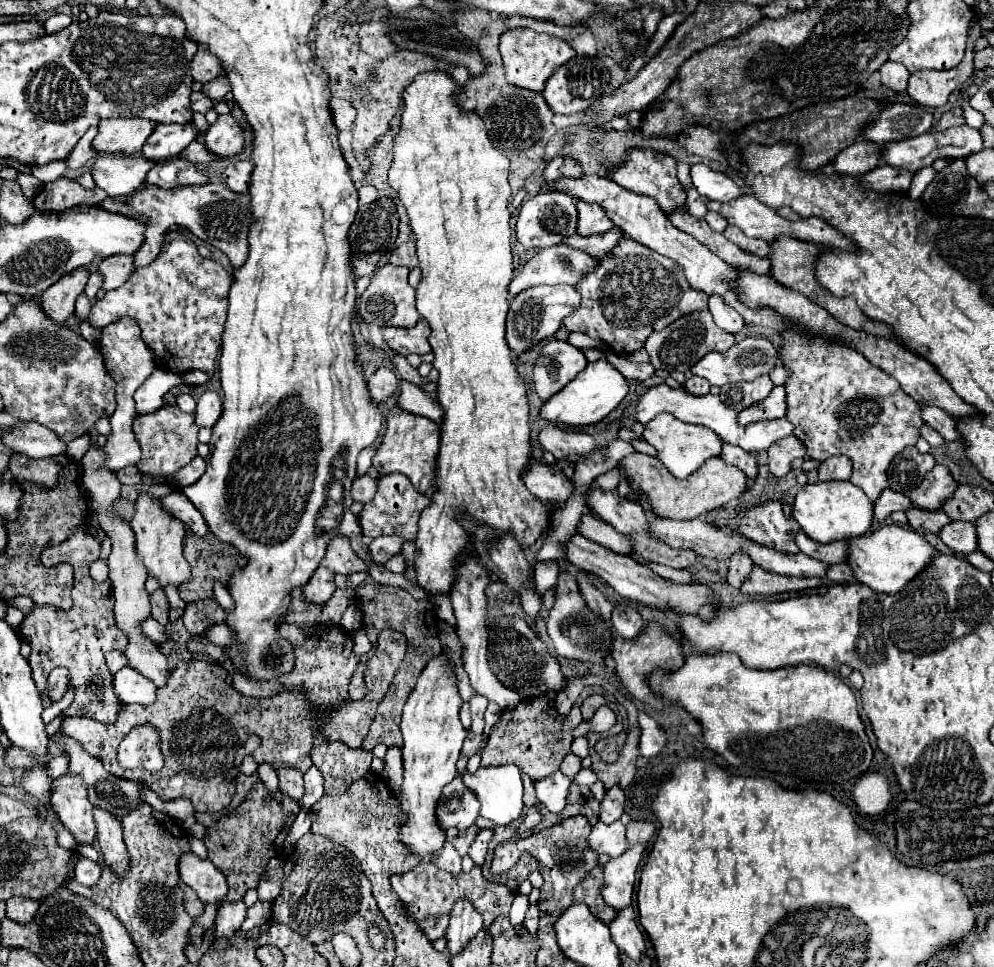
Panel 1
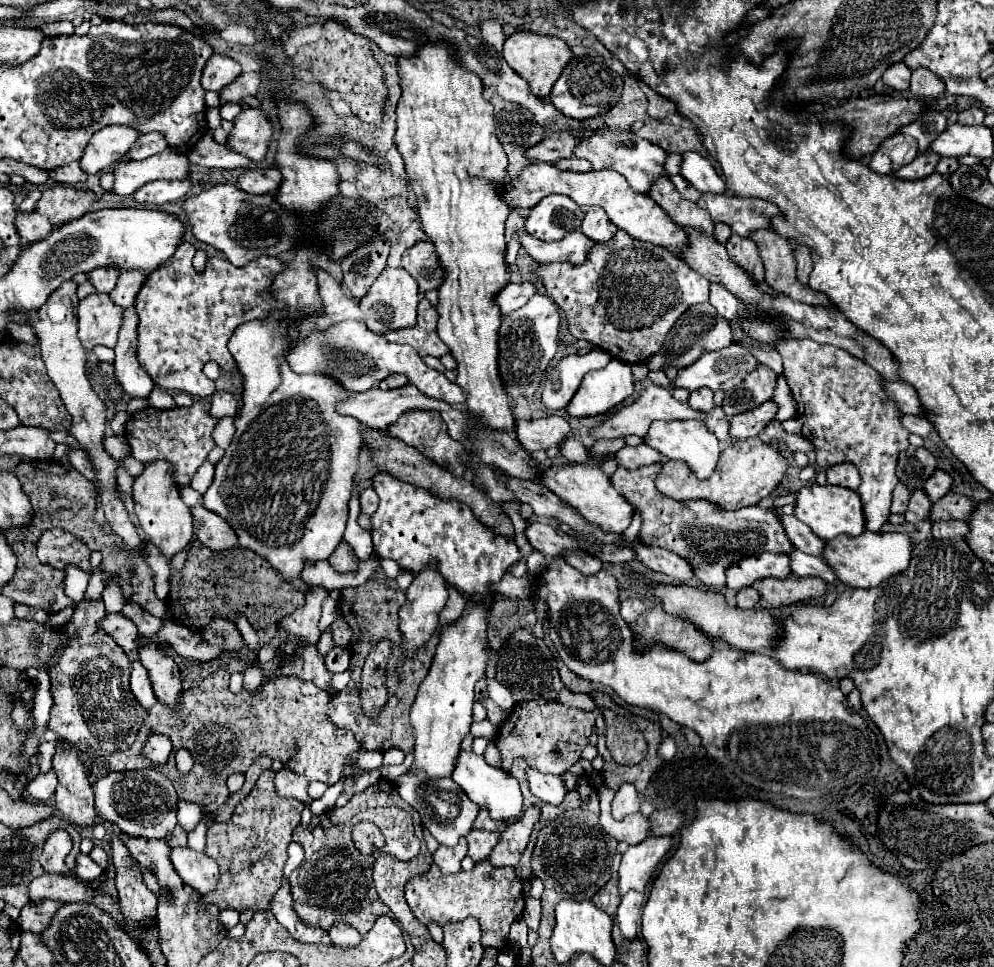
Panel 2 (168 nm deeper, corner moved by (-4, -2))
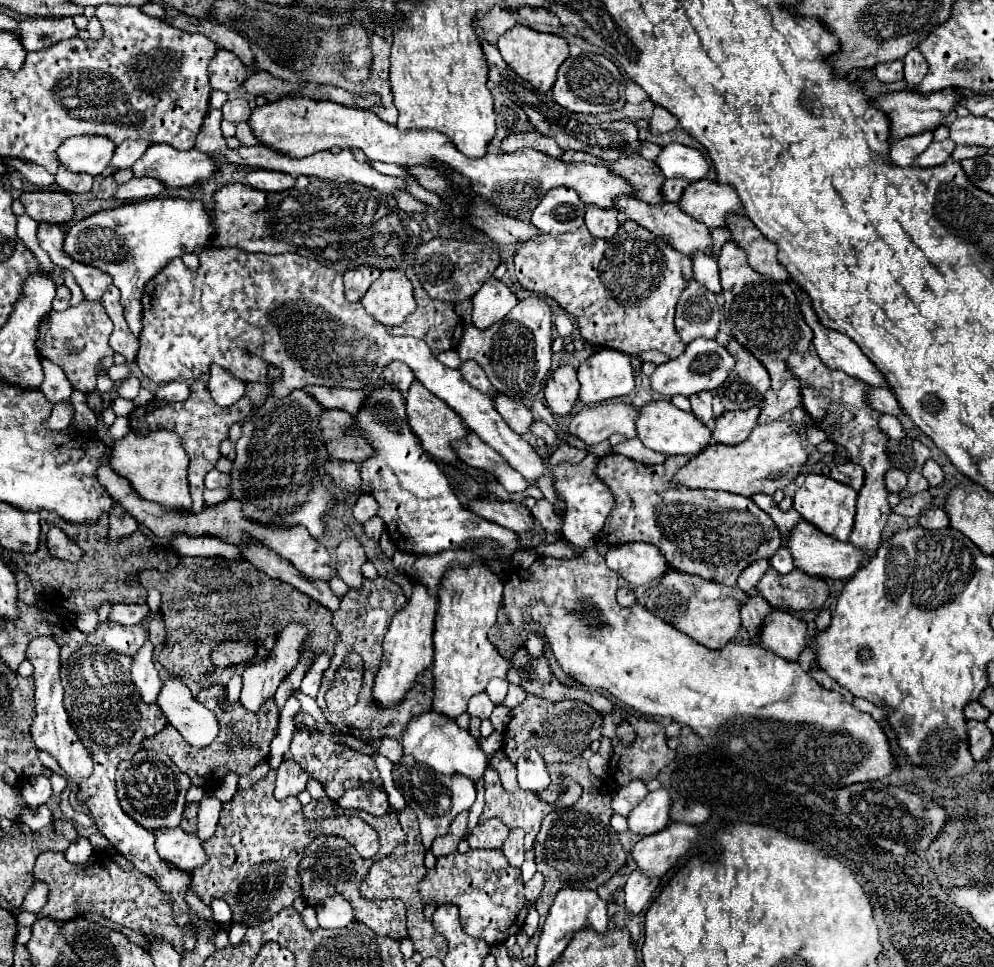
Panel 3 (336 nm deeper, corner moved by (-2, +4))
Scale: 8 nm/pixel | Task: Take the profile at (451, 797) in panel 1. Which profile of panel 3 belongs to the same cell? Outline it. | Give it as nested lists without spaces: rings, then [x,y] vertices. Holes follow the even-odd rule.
[[[402,756],[394,768],[392,768],[392,780],[398,792],[404,796],[408,806],[416,812],[418,822],[420,822],[420,834],[422,834],[422,844],[426,850],[430,850],[430,844],[436,836],[442,836],[448,832],[450,822],[464,810],[468,810],[474,800],[476,800],[476,788],[474,782],[460,776],[460,774],[440,774],[432,770],[430,766],[418,764],[414,758]]]

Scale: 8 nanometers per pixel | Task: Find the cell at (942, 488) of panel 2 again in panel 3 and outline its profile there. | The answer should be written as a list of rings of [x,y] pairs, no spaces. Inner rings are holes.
[[[930,458],[926,464],[924,464],[924,470],[922,470],[924,478],[930,482],[930,486],[940,486],[942,480],[944,480],[944,474],[942,474],[942,468]]]

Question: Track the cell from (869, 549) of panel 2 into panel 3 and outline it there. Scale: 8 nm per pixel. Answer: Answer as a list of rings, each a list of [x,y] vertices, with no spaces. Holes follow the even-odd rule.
[[[804,518],[788,532],[788,536],[784,540],[786,540],[786,548],[792,554],[794,568],[806,572],[808,576],[832,578],[832,580],[848,580],[858,572],[860,562],[864,560],[862,550],[854,548],[850,542],[840,542],[840,540],[820,532],[818,528],[812,528],[812,524],[808,524]]]

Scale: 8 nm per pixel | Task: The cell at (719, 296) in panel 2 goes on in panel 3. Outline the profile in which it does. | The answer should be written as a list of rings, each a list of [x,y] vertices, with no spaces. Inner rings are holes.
[[[690,254],[692,258],[692,270],[694,270],[694,280],[718,294],[722,290],[720,286],[720,270],[718,262],[710,254]]]

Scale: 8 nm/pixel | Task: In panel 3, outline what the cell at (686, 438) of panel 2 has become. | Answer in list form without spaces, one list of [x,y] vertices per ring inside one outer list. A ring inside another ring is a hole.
[[[652,400],[652,402],[642,404],[636,418],[636,434],[646,448],[668,454],[668,456],[670,454],[686,454],[686,456],[696,454],[706,446],[706,442],[712,436],[712,432],[700,420],[696,420],[692,412],[684,412],[676,408],[670,400]]]

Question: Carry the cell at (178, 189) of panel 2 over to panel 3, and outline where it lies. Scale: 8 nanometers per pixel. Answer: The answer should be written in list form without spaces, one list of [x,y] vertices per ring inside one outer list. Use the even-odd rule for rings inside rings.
[[[132,178],[130,182],[118,186],[114,198],[120,202],[138,202],[146,198],[154,198],[164,190],[164,186],[154,178]]]

